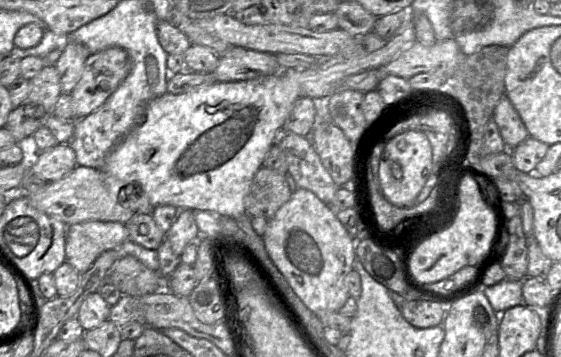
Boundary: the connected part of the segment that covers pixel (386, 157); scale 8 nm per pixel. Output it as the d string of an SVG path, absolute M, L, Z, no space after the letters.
M409 130L403 132L386 145L379 163L379 181L382 194L388 202L397 207L413 207L433 165L432 147L422 132Z

